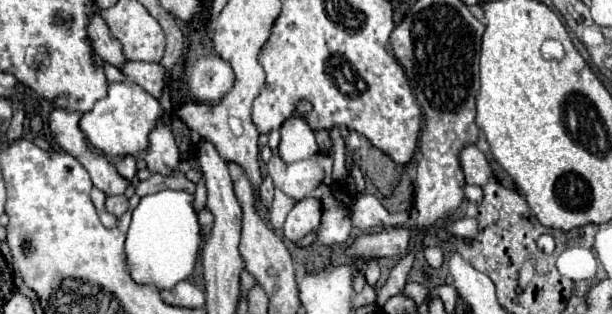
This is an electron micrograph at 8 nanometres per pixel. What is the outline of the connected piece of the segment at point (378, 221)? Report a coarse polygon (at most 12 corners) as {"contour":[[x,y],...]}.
{"contour":[[370,194],[350,204],[354,226],[392,228],[410,222],[410,212],[382,212]]}

